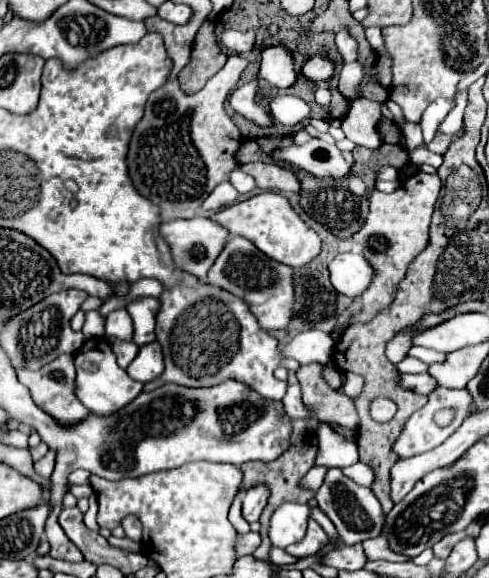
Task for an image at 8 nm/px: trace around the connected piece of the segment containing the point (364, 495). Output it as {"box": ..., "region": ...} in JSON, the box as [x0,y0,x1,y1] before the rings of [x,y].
{"box":[315,469,385,545],"region":[[[329,469],[315,499],[319,501],[319,509],[333,521],[333,525],[345,545],[361,543],[365,539],[381,535],[383,525],[385,525],[385,515],[383,515],[381,503],[377,501],[377,497],[373,495],[371,489],[359,487],[357,483],[353,483],[349,477],[345,477],[341,473],[341,469]]]}

